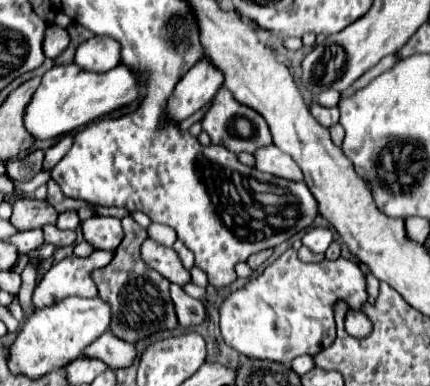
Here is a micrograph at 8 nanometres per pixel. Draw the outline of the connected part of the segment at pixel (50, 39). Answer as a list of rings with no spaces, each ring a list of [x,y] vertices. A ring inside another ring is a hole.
[[[57,24],[47,26],[45,38],[43,38],[43,52],[45,58],[57,58],[69,44],[69,34],[65,28],[59,28]]]

